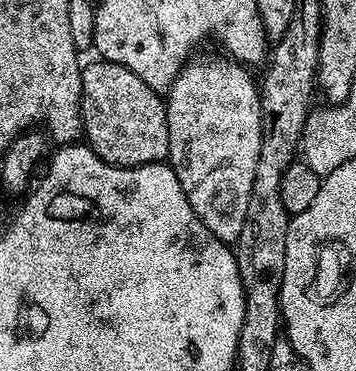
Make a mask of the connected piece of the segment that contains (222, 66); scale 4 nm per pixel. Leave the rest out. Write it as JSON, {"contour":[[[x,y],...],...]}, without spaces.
{"contour":[[[188,59],[183,65],[183,69],[175,75],[175,80],[165,93],[165,103],[167,105],[167,125],[169,126],[169,150],[167,160],[169,167],[177,174],[177,182],[181,182],[181,190],[185,190],[185,198],[189,198],[189,206],[201,218],[201,222],[217,238],[234,242],[241,234],[241,225],[245,222],[245,210],[249,210],[251,201],[251,191],[253,190],[253,178],[257,170],[257,158],[261,154],[261,138],[263,137],[263,101],[261,99],[261,88],[250,76],[248,69],[244,65],[230,59],[223,60],[195,60]]]}

